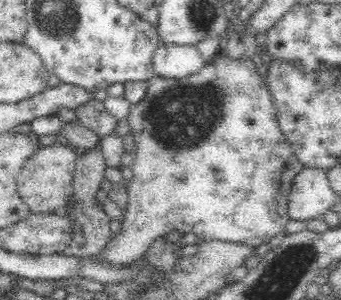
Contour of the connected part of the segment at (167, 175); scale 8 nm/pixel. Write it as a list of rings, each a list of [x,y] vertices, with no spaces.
[[[218,54],[214,61],[207,63],[204,68],[195,74],[184,76],[184,78],[162,78],[155,75],[148,81],[147,93],[143,100],[138,104],[131,105],[128,115],[126,116],[129,125],[130,134],[135,139],[135,156],[134,164],[131,169],[133,176],[127,181],[128,203],[124,210],[126,217],[122,222],[121,230],[111,238],[105,252],[101,252],[101,256],[97,258],[84,257],[85,261],[101,261],[101,263],[111,263],[115,265],[131,265],[132,260],[139,258],[144,254],[145,249],[151,242],[160,236],[169,235],[173,230],[177,232],[191,232],[199,239],[205,242],[234,242],[235,244],[244,244],[250,248],[257,248],[268,243],[271,238],[275,238],[277,234],[286,234],[285,225],[289,222],[288,217],[288,196],[297,173],[303,170],[304,165],[295,157],[293,148],[287,138],[282,133],[277,122],[277,109],[271,103],[271,95],[266,84],[266,78],[263,78],[255,66],[253,60],[249,60],[247,56],[239,59],[231,59],[230,57]]]

